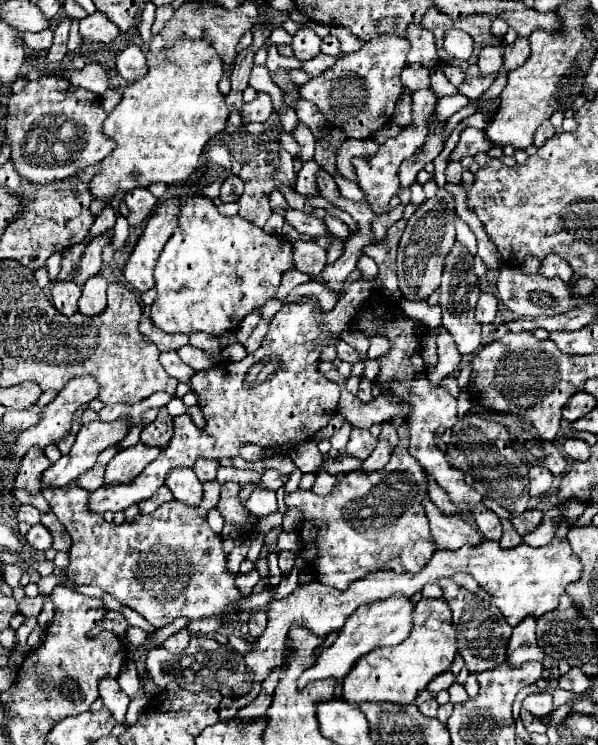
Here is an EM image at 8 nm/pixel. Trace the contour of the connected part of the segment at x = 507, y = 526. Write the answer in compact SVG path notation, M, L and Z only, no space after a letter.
M503 519L501 525L503 525L503 537L501 537L499 545L501 545L503 549L511 549L511 547L515 547L515 545L521 545L521 537L515 533L511 521L509 521L509 519Z

